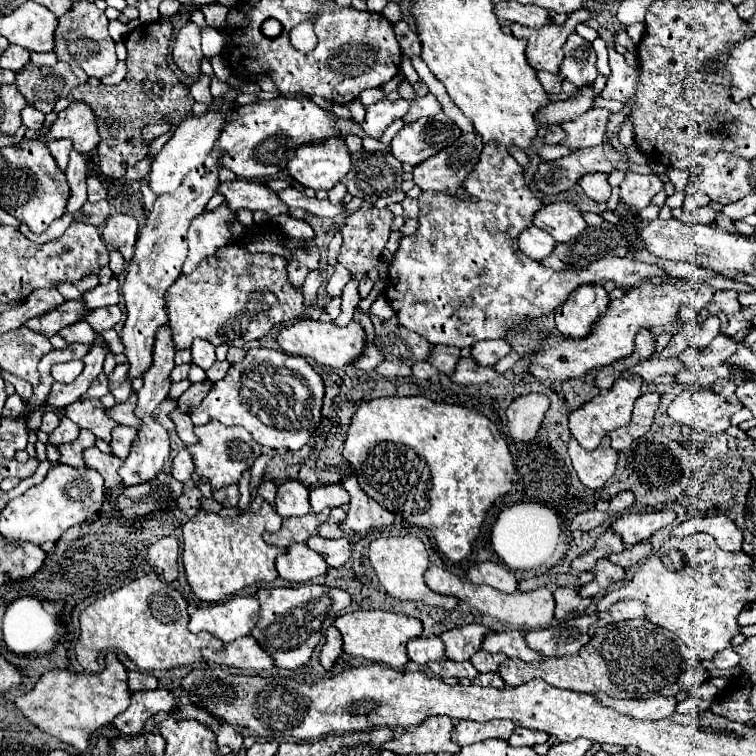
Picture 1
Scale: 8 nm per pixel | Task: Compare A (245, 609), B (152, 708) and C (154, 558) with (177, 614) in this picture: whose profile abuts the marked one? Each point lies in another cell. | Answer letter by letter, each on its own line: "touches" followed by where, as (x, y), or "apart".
A: touches (203, 631)
B: apart
C: touches (162, 578)

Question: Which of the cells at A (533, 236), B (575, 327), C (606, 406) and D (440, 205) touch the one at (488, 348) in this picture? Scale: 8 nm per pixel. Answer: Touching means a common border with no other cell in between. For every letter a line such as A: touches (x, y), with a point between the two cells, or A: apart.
A: apart
B: apart
C: apart
D: touches (486, 339)

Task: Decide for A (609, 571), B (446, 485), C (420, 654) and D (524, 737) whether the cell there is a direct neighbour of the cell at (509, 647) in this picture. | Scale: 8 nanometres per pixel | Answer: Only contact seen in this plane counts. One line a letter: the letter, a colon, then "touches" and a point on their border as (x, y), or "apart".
A: apart
B: apart
C: apart
D: apart

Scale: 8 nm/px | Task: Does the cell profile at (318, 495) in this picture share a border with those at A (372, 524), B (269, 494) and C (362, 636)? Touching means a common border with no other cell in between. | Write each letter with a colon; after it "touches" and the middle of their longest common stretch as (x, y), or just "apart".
A: touches (347, 493)
B: apart
C: apart

